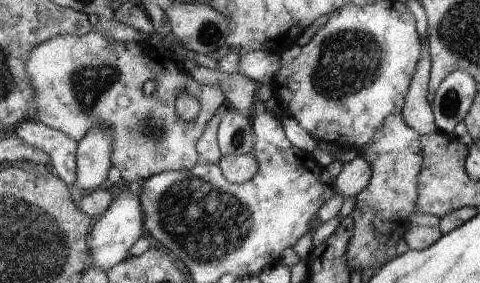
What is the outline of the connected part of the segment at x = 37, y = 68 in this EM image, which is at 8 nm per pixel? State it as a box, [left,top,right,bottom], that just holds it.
[26,29,224,184]

